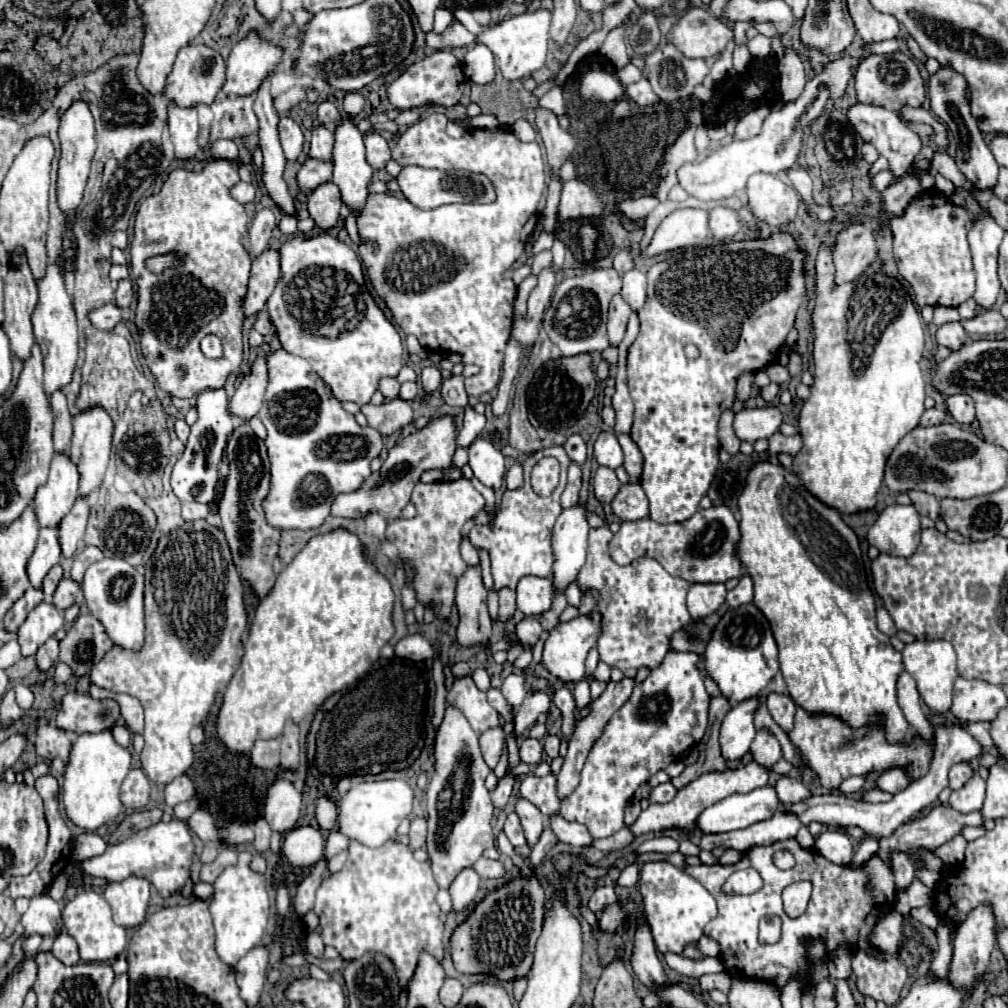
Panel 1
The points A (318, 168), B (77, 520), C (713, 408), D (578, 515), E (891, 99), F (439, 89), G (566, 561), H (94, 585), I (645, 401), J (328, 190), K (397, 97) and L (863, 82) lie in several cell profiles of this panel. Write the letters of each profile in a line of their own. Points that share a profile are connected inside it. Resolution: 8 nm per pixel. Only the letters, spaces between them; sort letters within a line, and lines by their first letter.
A
B
C I
D G
E L
F K
H
J

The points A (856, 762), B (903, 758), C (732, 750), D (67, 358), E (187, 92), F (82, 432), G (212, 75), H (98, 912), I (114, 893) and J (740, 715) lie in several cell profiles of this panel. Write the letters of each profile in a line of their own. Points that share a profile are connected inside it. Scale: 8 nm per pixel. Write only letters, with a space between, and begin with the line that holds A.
A B
C J
D
E G
F
H
I

